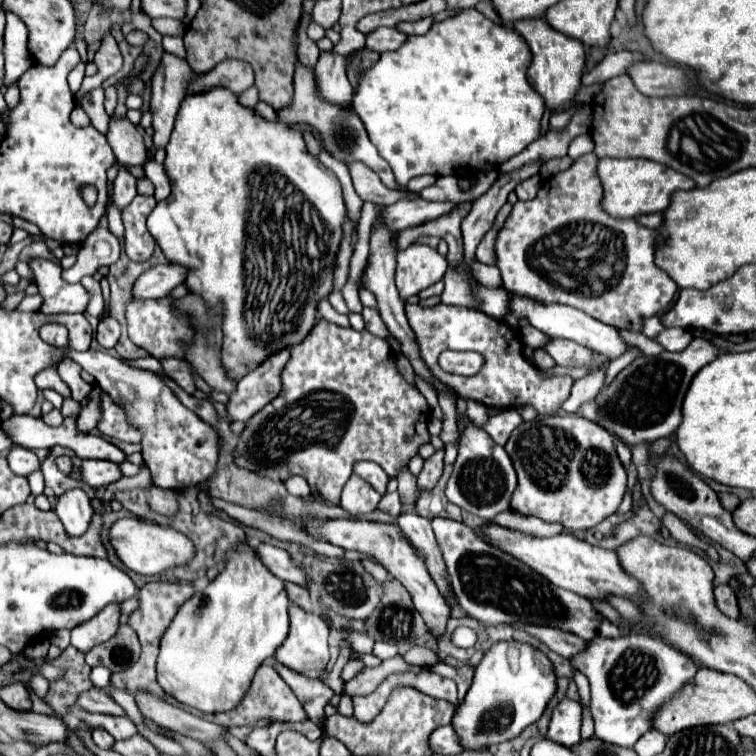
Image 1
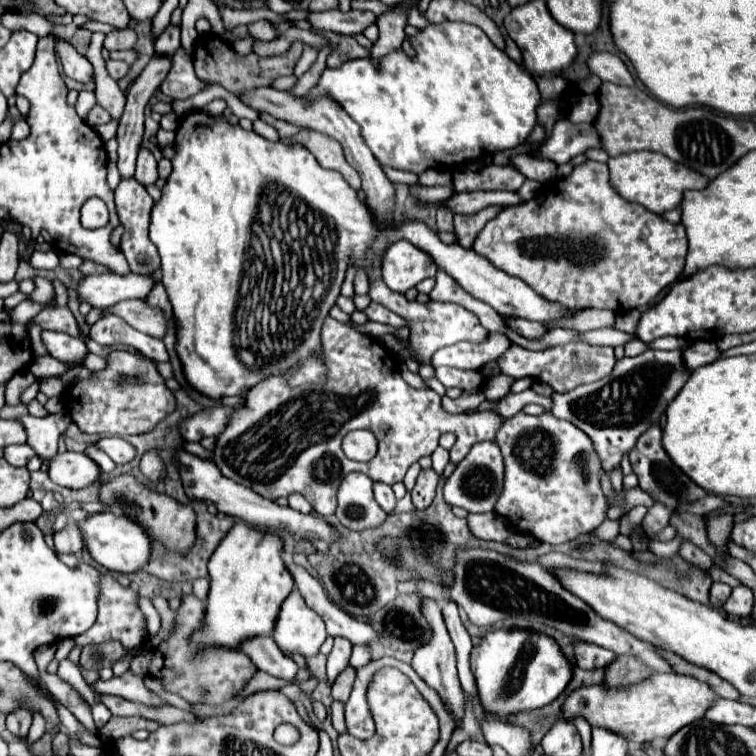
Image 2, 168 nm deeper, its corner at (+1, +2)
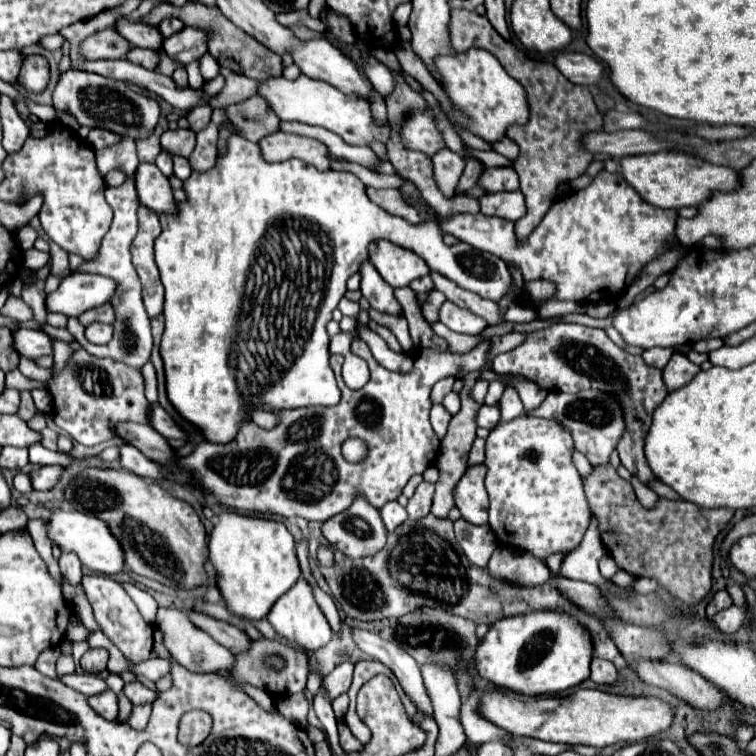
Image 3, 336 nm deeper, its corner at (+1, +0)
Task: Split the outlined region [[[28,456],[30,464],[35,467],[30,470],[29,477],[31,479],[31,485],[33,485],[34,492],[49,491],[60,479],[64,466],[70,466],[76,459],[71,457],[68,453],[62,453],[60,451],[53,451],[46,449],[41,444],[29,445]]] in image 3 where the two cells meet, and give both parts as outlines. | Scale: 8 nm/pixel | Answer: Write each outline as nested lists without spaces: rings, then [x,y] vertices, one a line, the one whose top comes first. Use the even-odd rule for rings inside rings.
[[[41,444],[29,445],[28,456],[30,464],[35,467],[46,465],[70,466],[76,460],[68,453],[50,451]]]
[[[46,465],[34,467],[30,470],[29,477],[34,492],[49,491],[60,479],[64,466]]]

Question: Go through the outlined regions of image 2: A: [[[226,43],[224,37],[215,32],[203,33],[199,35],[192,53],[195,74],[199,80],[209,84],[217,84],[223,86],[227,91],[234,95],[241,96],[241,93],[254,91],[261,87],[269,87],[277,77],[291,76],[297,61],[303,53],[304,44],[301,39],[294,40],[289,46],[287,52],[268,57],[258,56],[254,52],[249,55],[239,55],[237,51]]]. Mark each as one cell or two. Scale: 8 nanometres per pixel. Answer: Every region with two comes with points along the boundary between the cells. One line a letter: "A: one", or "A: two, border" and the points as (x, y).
A: one

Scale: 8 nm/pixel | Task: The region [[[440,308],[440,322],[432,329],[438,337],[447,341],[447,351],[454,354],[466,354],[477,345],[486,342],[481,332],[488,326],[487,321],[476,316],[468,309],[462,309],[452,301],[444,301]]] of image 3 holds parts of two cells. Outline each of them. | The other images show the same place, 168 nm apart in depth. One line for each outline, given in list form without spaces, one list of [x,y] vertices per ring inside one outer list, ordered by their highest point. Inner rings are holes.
[[[444,301],[442,305],[439,312],[440,322],[452,332],[474,334],[482,332],[488,326],[482,317],[468,312],[468,309],[460,308],[457,304],[452,304],[452,301]]]
[[[435,322],[432,329],[438,337],[447,341],[447,351],[454,354],[466,354],[477,345],[486,342],[481,332],[474,334],[460,334],[452,332],[451,329],[443,326],[441,322]]]

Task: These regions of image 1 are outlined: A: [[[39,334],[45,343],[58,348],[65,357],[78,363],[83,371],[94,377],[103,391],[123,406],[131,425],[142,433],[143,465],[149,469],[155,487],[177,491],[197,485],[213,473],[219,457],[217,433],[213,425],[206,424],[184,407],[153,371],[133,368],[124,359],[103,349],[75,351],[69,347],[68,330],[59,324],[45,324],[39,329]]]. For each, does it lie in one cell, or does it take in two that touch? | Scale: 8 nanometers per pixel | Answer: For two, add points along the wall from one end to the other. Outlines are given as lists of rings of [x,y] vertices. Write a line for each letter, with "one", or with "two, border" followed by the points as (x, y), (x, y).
A: one

